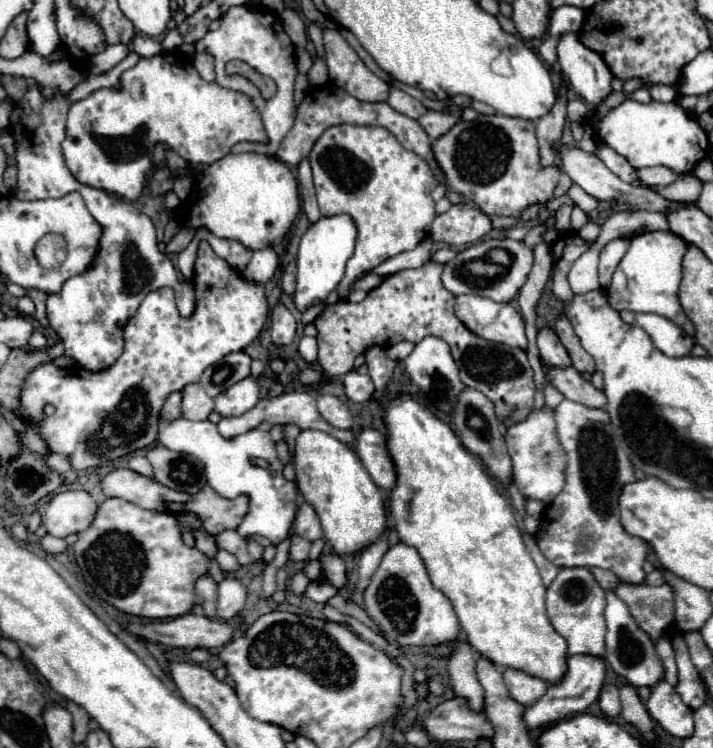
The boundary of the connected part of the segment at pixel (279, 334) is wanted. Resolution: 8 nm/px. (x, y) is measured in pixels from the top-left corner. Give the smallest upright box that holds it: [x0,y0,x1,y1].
[272,305,296,347]

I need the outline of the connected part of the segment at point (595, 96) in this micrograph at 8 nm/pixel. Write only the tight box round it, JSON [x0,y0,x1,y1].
[558,33,612,103]

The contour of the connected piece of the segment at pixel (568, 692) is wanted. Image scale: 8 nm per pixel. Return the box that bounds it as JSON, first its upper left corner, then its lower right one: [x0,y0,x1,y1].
[522,655,606,731]

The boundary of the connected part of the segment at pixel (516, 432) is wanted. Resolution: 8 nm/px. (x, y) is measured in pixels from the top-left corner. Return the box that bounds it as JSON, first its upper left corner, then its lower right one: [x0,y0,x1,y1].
[505,407,566,503]

